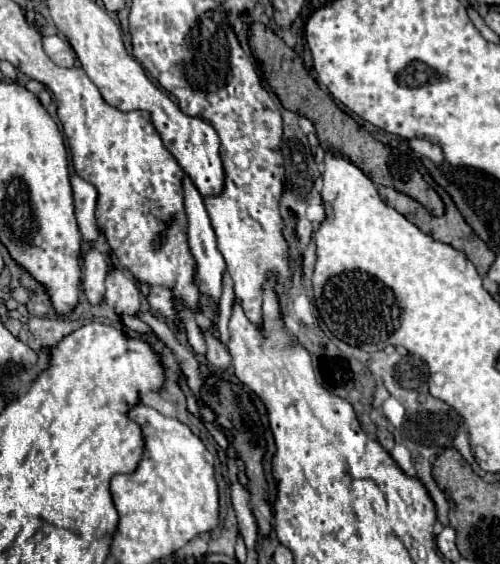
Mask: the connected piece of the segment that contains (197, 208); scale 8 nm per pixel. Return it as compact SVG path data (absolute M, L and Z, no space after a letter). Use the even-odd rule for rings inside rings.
M189 178L183 180L183 188L185 188L185 214L187 214L187 220L189 220L189 246L191 246L191 252L193 252L195 260L197 260L199 288L201 288L201 294L207 296L217 306L217 302L221 298L221 278L223 278L223 272L225 272L225 260L223 260L221 252L217 250L215 232L211 228L209 214L205 210L201 194L197 192L197 188L193 186L193 182Z

